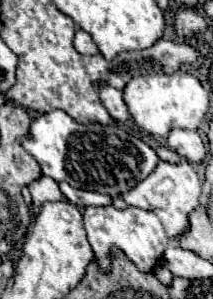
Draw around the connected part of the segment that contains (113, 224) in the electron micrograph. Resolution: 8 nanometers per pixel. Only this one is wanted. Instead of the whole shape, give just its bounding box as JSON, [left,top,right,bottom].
[83,206,171,272]

